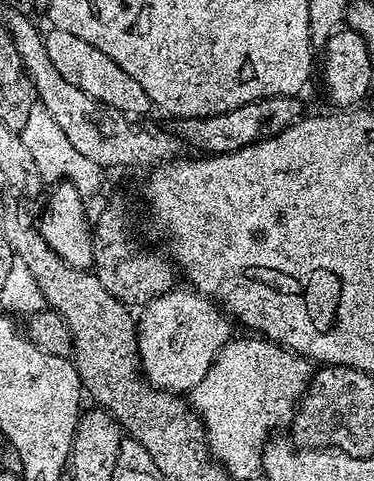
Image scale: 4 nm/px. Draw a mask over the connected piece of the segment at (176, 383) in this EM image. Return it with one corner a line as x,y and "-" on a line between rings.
186,288
168,289
142,306
137,317
142,376
148,385
180,395
190,394
191,389
205,379
205,371
209,371
221,347
233,337
232,322
224,316
220,306
210,297
196,293
194,288

